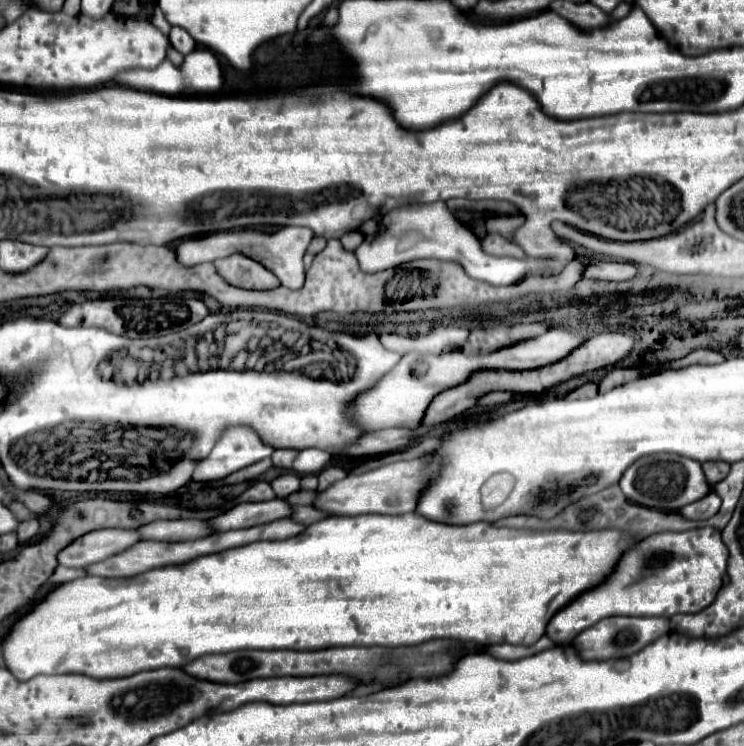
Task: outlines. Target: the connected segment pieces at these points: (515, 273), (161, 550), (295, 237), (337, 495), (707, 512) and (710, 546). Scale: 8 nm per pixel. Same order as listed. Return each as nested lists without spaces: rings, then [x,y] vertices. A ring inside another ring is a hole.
[[[444,201],[436,203],[406,203],[396,209],[392,209],[388,215],[384,215],[384,231],[376,233],[374,237],[366,237],[364,245],[356,247],[354,255],[360,263],[360,269],[364,273],[376,273],[384,269],[398,267],[402,263],[410,263],[414,259],[424,259],[424,257],[434,257],[442,261],[456,261],[464,267],[464,271],[480,281],[486,281],[490,285],[514,285],[520,279],[528,275],[542,277],[544,273],[558,275],[562,271],[560,261],[556,259],[534,259],[534,257],[524,257],[524,259],[514,259],[514,257],[492,257],[486,255],[480,247],[480,241],[476,235],[460,225],[460,221],[450,213]]]
[[[276,519],[272,523],[254,525],[254,527],[246,527],[246,529],[212,533],[212,535],[206,535],[206,537],[194,539],[194,541],[176,541],[176,543],[168,543],[168,541],[138,541],[134,547],[128,547],[128,549],[112,555],[110,559],[104,559],[104,561],[98,561],[98,563],[92,563],[92,565],[84,567],[84,571],[88,575],[100,575],[100,577],[130,577],[130,575],[138,575],[142,571],[150,571],[154,567],[186,563],[186,561],[196,559],[200,555],[226,551],[226,549],[240,547],[240,545],[254,543],[254,541],[262,541],[262,539],[282,539],[282,537],[286,539],[290,535],[298,535],[298,531],[304,531],[304,527],[300,523],[294,523],[292,519]]]
[[[280,227],[276,233],[260,233],[254,229],[240,229],[240,231],[216,231],[202,237],[190,237],[182,239],[176,247],[176,259],[184,267],[194,267],[198,263],[216,261],[220,257],[226,257],[230,253],[244,253],[252,257],[254,261],[268,267],[284,287],[288,289],[300,289],[304,285],[304,265],[302,257],[306,253],[306,247],[310,245],[314,233],[308,227]]]
[[[432,457],[396,461],[360,475],[350,473],[344,479],[334,481],[328,489],[316,491],[316,499],[312,505],[330,515],[362,515],[362,513],[402,515],[414,511],[418,493],[426,487],[430,479],[434,479],[434,475],[438,475],[438,465],[436,459]],[[402,495],[404,495],[404,507],[402,507]]]
[[[710,491],[706,497],[702,497],[702,499],[690,503],[690,505],[682,507],[680,513],[686,515],[688,519],[708,519],[708,517],[712,517],[718,509],[720,509],[720,499],[718,499],[718,495],[716,495],[714,491]]]
[[[702,527],[702,529],[690,529],[682,533],[674,531],[662,531],[654,533],[642,541],[636,541],[628,551],[622,553],[612,573],[596,587],[580,593],[574,601],[570,601],[566,607],[562,607],[546,625],[546,635],[556,645],[568,645],[580,631],[592,627],[600,619],[612,617],[612,615],[630,615],[630,617],[672,617],[676,613],[698,613],[706,609],[716,593],[722,587],[722,577],[726,575],[726,561],[728,561],[728,549],[722,543],[722,535],[714,527]]]

